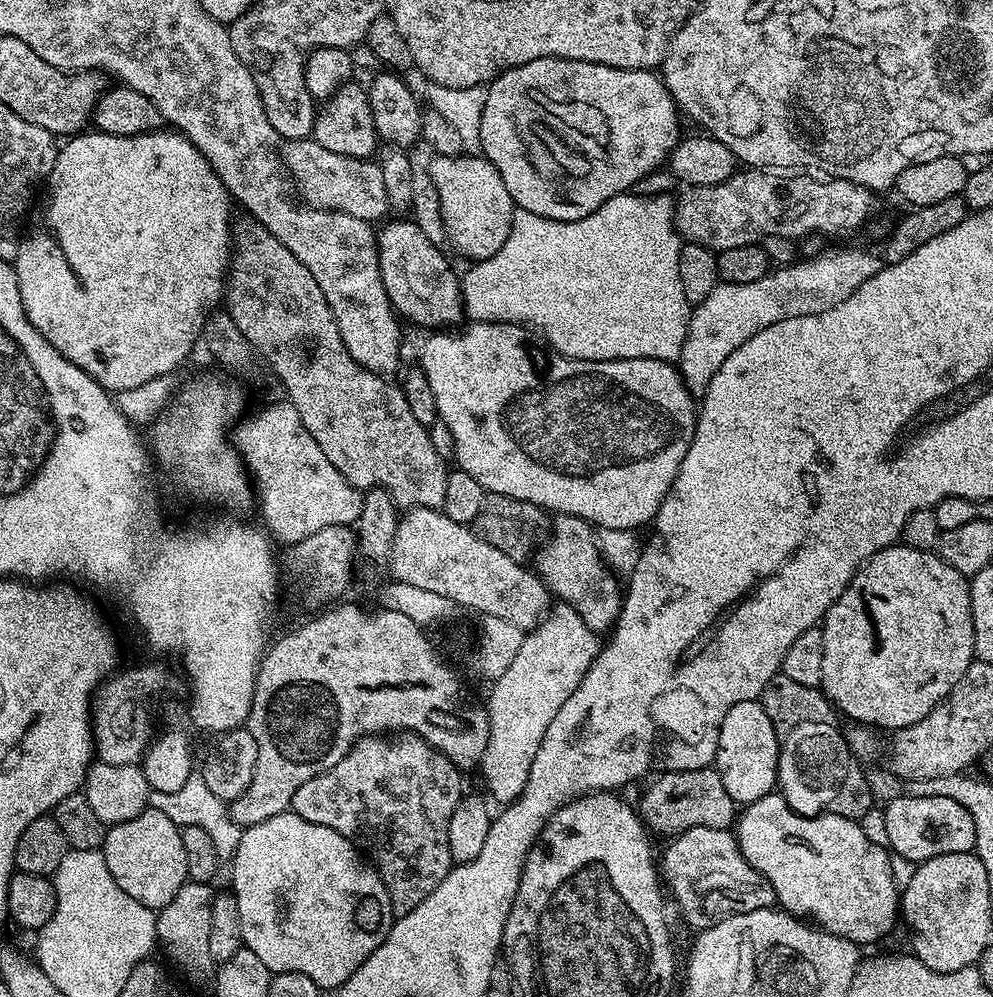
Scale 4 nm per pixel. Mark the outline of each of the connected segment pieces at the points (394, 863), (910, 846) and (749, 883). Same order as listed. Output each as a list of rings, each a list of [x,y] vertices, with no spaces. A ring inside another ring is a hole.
[[[362,736],[342,758],[342,762],[338,762],[338,766],[327,768],[321,776],[310,778],[310,782],[298,786],[292,799],[291,811],[306,818],[306,822],[338,830],[338,834],[342,834],[361,853],[366,854],[386,886],[393,917],[399,918],[410,914],[418,902],[434,894],[434,886],[438,886],[438,882],[442,882],[442,878],[446,878],[448,871],[454,867],[448,831],[450,814],[454,814],[462,795],[460,776],[461,769],[450,762],[446,754],[427,744],[421,736]]]
[[[897,794],[888,805],[883,805],[882,811],[886,818],[887,847],[902,858],[919,862],[938,854],[962,854],[975,849],[974,818],[954,798]]]
[[[694,826],[694,830],[681,832],[679,836],[667,841],[668,849],[664,852],[664,857],[659,857],[658,872],[668,883],[668,888],[672,891],[672,896],[676,899],[678,907],[684,911],[684,916],[692,920],[696,930],[703,930],[709,924],[738,912],[753,912],[763,908],[771,908],[777,903],[774,890],[770,882],[759,872],[746,862],[742,854],[739,842],[735,835],[726,828],[711,828],[710,826]]]

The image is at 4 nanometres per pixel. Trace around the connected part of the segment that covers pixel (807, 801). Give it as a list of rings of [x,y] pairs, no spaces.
[[[777,674],[765,686],[759,701],[766,710],[766,718],[770,718],[770,726],[774,726],[774,734],[778,742],[776,778],[784,801],[800,816],[817,815],[818,806],[830,800],[830,792],[834,792],[834,788],[842,780],[848,766],[848,759],[853,756],[845,729],[843,727],[840,729],[839,718],[841,717],[837,709],[820,688],[802,686],[802,682],[794,682],[794,678],[786,678],[782,674]]]

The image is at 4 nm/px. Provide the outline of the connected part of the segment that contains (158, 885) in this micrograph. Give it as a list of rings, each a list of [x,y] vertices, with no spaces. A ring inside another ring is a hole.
[[[152,807],[145,808],[142,814],[130,822],[111,825],[105,831],[100,851],[114,882],[130,898],[152,911],[159,911],[169,904],[188,880],[186,850],[183,849],[181,831],[181,827],[163,812]]]

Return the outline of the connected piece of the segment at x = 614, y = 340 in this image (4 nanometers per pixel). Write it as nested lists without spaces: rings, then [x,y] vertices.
[[[621,194],[610,198],[610,202],[606,202],[598,210],[594,210],[594,214],[586,214],[586,218],[578,218],[577,220],[551,220],[550,218],[542,218],[538,214],[530,214],[516,210],[513,214],[513,225],[510,226],[509,237],[506,238],[505,245],[492,257],[485,260],[477,260],[471,265],[473,267],[468,273],[463,273],[462,287],[464,289],[464,311],[467,319],[472,322],[483,322],[485,324],[522,324],[531,326],[539,335],[555,351],[561,356],[569,356],[572,360],[629,360],[630,358],[654,358],[655,360],[666,360],[669,362],[679,361],[682,354],[682,342],[686,342],[686,326],[688,325],[688,317],[690,315],[690,305],[686,294],[682,294],[682,274],[678,274],[678,258],[682,247],[682,237],[676,231],[676,206],[673,197],[668,196],[632,196],[636,194]]]

